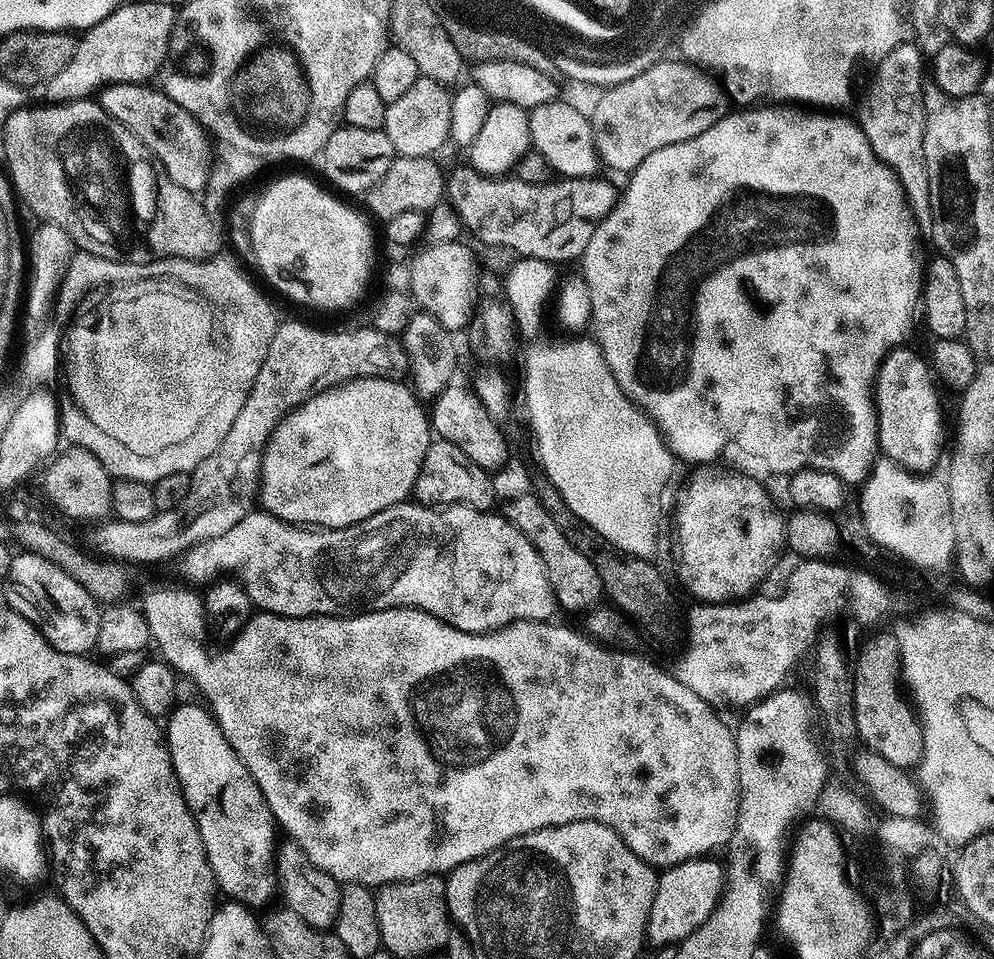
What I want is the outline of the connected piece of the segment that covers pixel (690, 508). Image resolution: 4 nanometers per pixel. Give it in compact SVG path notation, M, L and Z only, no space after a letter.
M700 466L696 473L684 484L684 489L676 496L676 572L680 575L680 580L684 583L684 588L690 595L696 596L697 601L706 604L726 604L729 602L739 602L751 597L757 591L756 588L768 576L768 571L776 564L776 559L780 556L780 551L786 548L786 520L776 509L774 501L768 497L768 492L752 476L747 476L744 472L731 472L728 468L712 468L716 466Z

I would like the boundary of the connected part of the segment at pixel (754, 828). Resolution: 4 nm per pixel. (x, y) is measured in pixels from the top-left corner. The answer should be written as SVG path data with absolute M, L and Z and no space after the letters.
M781 687L763 700L756 701L743 713L744 721L734 728L740 767L740 817L736 820L734 845L736 844L736 852L740 858L748 855L748 848L755 837L776 838L777 833L781 833L787 826L795 829L799 823L797 821L800 819L803 821L809 815L807 812L817 807L824 784L830 777L829 757L822 744L820 749L820 744L812 733L812 727L815 724L817 727L818 724L818 713L814 707L813 697L809 693L807 696L796 688L788 687Z

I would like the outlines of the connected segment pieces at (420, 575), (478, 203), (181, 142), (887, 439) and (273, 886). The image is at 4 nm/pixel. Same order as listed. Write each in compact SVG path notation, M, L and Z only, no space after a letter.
M405 502L395 504L378 514L374 514L370 519L355 524L349 528L322 528L313 530L308 526L297 526L287 524L285 520L280 520L263 510L253 510L238 522L231 530L226 530L226 534L220 534L218 538L212 538L194 547L182 558L182 564L188 567L188 576L193 580L191 583L196 586L204 586L217 579L221 574L233 574L243 584L246 594L252 599L253 605L259 611L273 612L279 616L355 616L362 612L377 612L378 610L390 610L391 608L421 608L434 618L448 624L451 628L456 628L459 632L475 632L477 634L489 634L507 628L509 624L516 624L519 620L542 620L545 622L553 619L552 611L557 611L556 596L552 593L550 578L546 574L546 566L530 546L526 534L509 522L507 515L500 514L495 516L495 511L483 512L477 508L472 508L468 504L449 504L447 506L429 506L419 502Z
M471 166L456 168L446 176L446 200L456 211L461 225L468 228L484 244L492 248L505 248L508 252L529 260L546 260L559 265L559 260L583 257L586 242L590 242L594 222L606 219L616 205L618 188L601 178L556 178L546 184L527 184L515 178L484 176Z
M148 82L107 84L105 88L99 89L98 103L108 116L126 126L126 130L133 132L147 146L157 165L174 183L182 186L182 190L203 193L210 167L210 144L208 148L206 129L190 113L182 110L178 102L171 100L167 92L152 86Z
M897 346L888 352L876 375L874 405L879 451L909 472L928 474L940 456L944 426L927 361L908 347Z
M177 703L166 717L166 743L168 753L174 766L174 774L180 783L182 794L186 798L186 806L198 826L198 834L202 834L202 846L206 850L206 858L216 876L216 886L225 897L239 900L253 910L265 907L264 903L278 892L274 871L274 851L278 842L278 825L272 818L272 811L258 790L258 782L246 770L242 758L230 746L226 734L222 734L220 725L203 703Z

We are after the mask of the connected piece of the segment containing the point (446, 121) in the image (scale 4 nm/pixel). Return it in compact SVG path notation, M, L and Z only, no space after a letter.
M421 76L402 98L388 105L384 131L393 143L397 155L404 157L426 157L436 154L450 134L451 93L445 85Z

